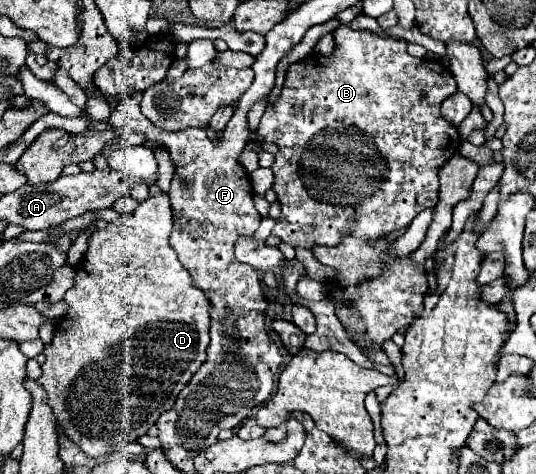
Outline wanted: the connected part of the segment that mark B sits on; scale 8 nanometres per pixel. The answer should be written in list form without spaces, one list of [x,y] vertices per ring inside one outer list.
[[[339,26],[333,32],[335,38],[335,50],[329,56],[309,56],[297,64],[291,64],[285,76],[285,84],[273,104],[269,104],[261,116],[261,122],[257,126],[257,138],[265,152],[271,152],[275,156],[275,162],[271,166],[273,170],[273,190],[277,194],[281,216],[277,218],[277,226],[273,228],[273,234],[279,236],[285,244],[291,244],[293,248],[313,248],[313,246],[335,246],[343,236],[353,234],[363,240],[377,240],[389,232],[407,228],[411,220],[425,208],[433,208],[437,204],[437,192],[439,192],[439,168],[457,152],[457,146],[461,142],[461,136],[455,126],[449,128],[449,124],[441,116],[441,104],[445,98],[453,96],[457,92],[457,84],[453,82],[453,76],[449,74],[449,68],[443,66],[439,60],[431,58],[413,58],[407,54],[407,44],[403,40],[383,38],[377,36],[371,30],[353,30],[349,26]]]

